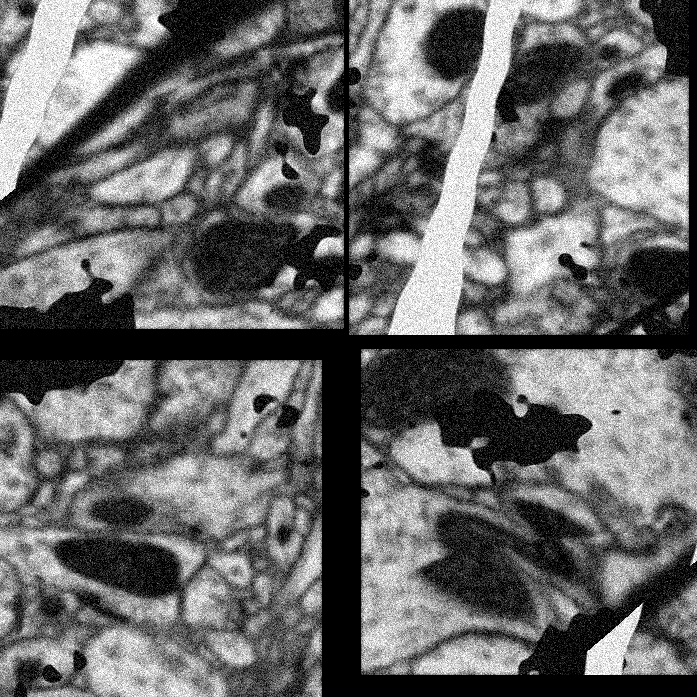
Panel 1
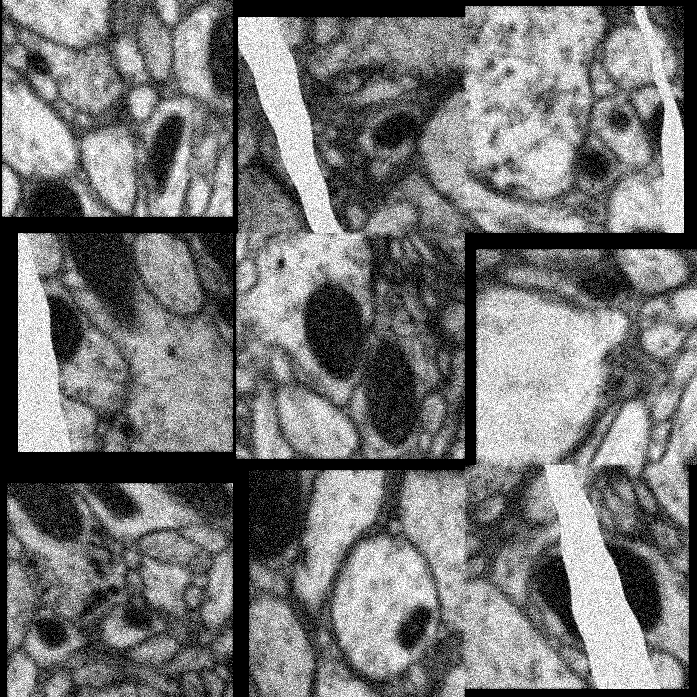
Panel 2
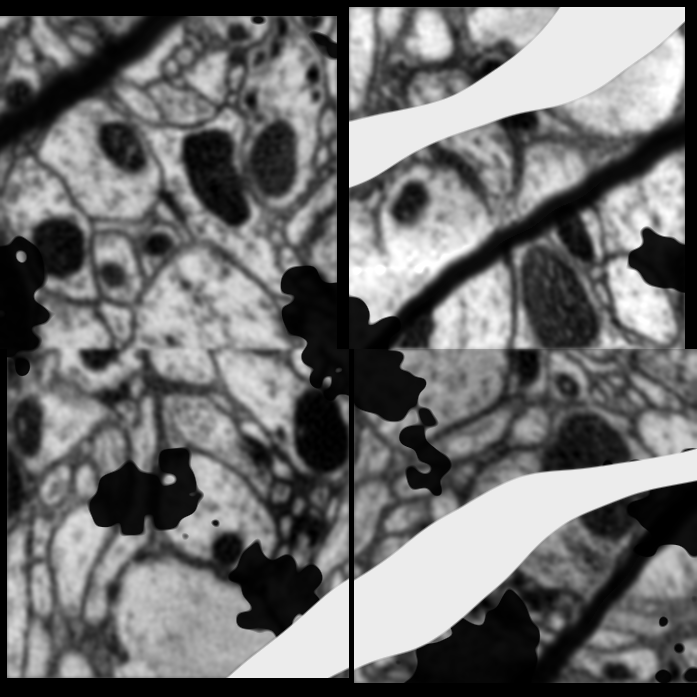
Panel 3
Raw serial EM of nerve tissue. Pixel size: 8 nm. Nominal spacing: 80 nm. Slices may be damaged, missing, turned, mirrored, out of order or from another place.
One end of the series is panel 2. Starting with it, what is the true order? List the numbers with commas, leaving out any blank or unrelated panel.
2, 3, 1

